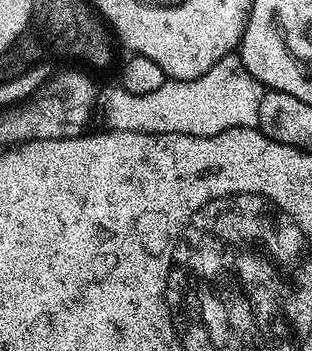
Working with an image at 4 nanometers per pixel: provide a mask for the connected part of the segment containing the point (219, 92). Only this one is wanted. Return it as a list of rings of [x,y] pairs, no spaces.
[[[231,53],[216,61],[216,65],[208,69],[208,73],[195,79],[167,79],[164,85],[160,85],[160,89],[155,89],[152,93],[128,93],[120,85],[114,85],[107,97],[105,94],[104,105],[106,101],[106,117],[110,121],[109,126],[115,131],[184,133],[192,137],[212,137],[228,129],[257,127],[263,90],[263,83],[252,77],[252,73],[248,73],[237,54]]]

